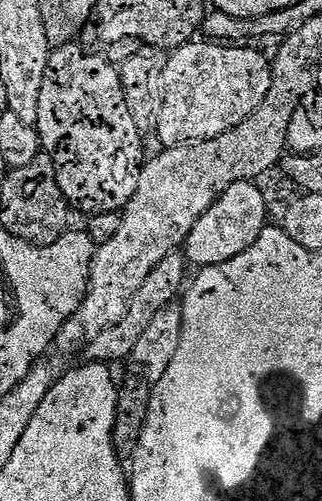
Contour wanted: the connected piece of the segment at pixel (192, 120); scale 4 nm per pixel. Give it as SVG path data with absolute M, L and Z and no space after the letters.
M195 40L186 42L183 46L177 47L167 57L163 68L160 85L162 85L162 94L160 90L160 102L162 98L162 119L158 122L158 138L163 143L163 147L181 146L183 144L193 144L196 142L207 142L216 136L224 136L224 132L228 132L232 128L236 128L240 124L244 124L244 120L248 120L248 116L252 116L260 108L260 104L264 104L264 100L268 96L268 92L274 83L274 68L269 57L265 58L258 50L253 50L250 44L223 44L213 40Z

